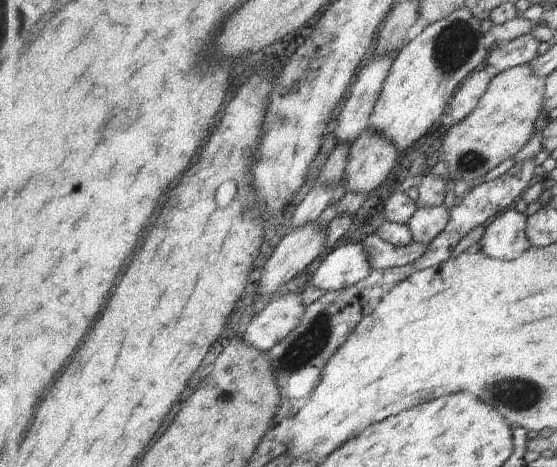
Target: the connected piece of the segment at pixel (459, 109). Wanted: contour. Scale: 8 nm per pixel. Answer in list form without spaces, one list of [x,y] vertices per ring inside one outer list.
[[[481,67],[465,79],[449,105],[450,119],[454,124],[460,123],[473,113],[494,76],[492,70]]]

